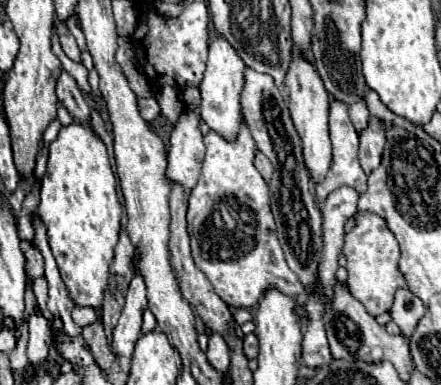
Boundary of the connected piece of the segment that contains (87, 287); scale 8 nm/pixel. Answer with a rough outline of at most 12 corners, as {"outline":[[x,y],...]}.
{"outline":[[50,144],[36,212],[72,304],[100,308],[122,206],[106,146]]}

